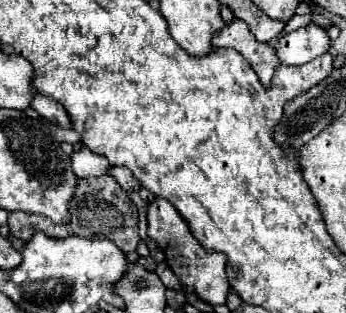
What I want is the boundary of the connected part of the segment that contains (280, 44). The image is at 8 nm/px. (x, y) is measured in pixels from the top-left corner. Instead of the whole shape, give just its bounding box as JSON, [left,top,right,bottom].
[273,24,329,66]

